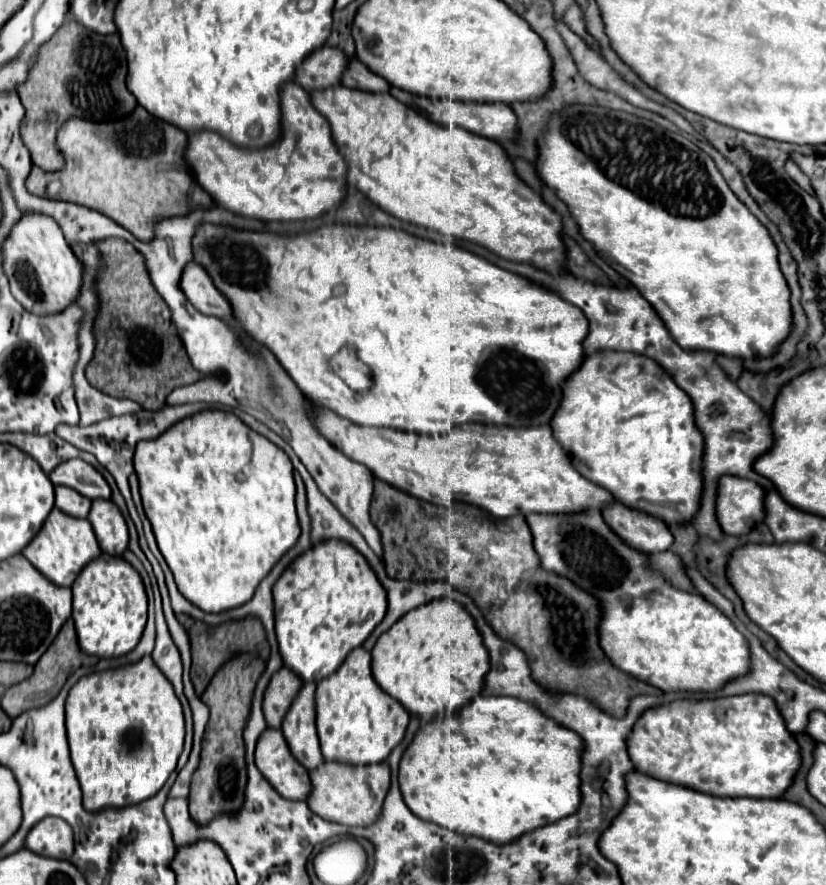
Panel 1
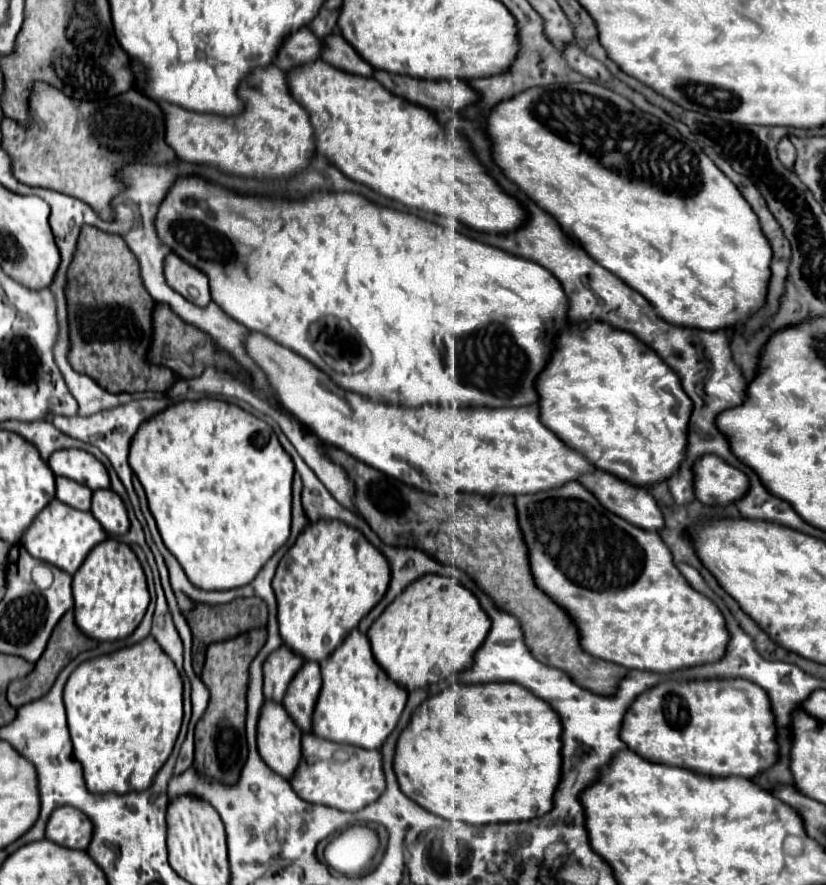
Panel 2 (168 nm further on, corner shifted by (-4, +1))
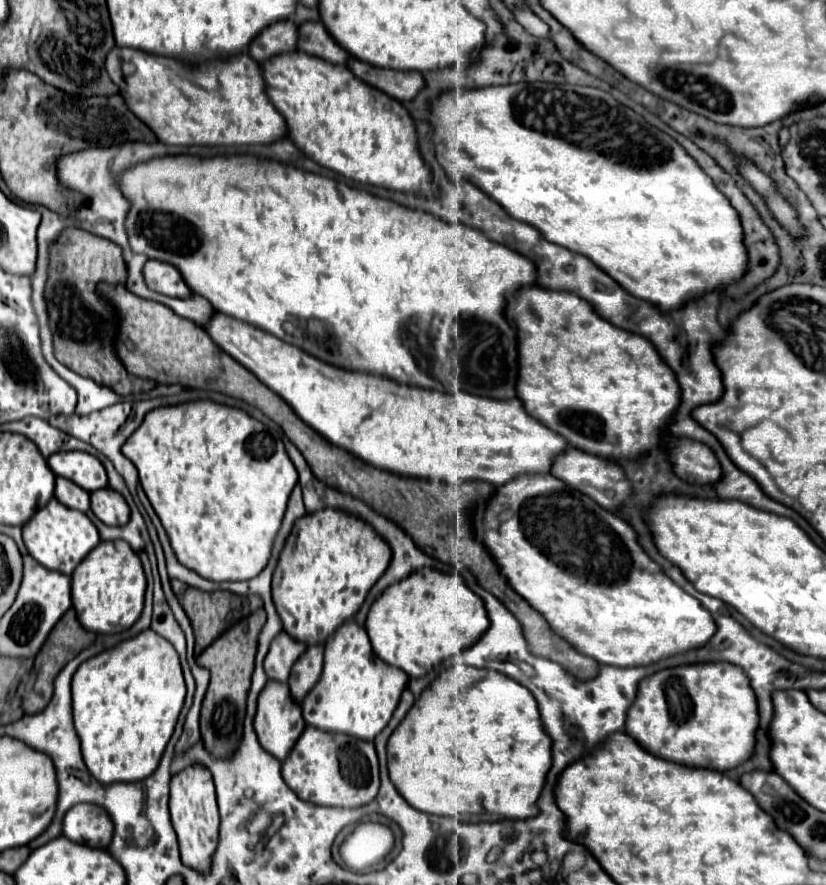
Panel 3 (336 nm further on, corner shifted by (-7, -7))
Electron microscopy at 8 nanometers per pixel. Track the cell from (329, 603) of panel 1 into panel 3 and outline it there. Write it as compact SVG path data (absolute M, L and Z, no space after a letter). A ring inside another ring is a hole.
M325 508L315 514L305 514L301 520L295 522L273 574L273 602L283 622L283 630L305 646L327 644L327 640L337 632L337 628L349 622L359 612L359 608L369 596L369 590L389 568L389 562L389 546L363 520L353 518L345 512L337 512L333 508Z

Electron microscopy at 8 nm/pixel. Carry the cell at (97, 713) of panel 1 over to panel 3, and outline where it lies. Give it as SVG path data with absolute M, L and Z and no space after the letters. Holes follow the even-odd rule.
M145 630L131 640L89 658L73 674L71 692L73 722L81 740L81 754L95 780L105 786L113 782L141 782L157 770L185 702L185 680L179 656L165 638L153 630Z

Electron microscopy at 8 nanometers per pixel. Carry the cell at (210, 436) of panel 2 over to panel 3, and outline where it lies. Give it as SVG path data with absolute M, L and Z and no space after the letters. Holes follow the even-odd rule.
M197 400L197 402L181 404L181 406L155 408L155 410L149 412L149 416L145 416L145 422L131 434L129 442L125 442L123 454L137 466L139 482L141 482L151 506L155 508L161 524L165 526L165 532L169 534L169 542L173 546L173 552L177 554L177 560L183 566L189 566L189 570L197 570L197 574L205 576L211 582L251 580L267 566L267 562L271 558L271 552L273 552L273 542L277 538L277 530L281 530L281 522L283 522L283 516L285 516L285 510L287 510L289 494L291 494L293 486L297 484L297 470L295 470L293 462L289 460L283 442L273 438L261 422L257 422L255 418L251 418L249 414L245 414L239 408L223 406L223 404L217 404L217 402L211 402L211 400Z

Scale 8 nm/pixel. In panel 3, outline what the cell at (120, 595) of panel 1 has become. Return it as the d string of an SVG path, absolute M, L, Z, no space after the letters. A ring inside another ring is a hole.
M123 540L95 546L71 576L71 598L77 618L85 630L95 634L119 634L129 630L143 612L143 596L145 574L141 560Z

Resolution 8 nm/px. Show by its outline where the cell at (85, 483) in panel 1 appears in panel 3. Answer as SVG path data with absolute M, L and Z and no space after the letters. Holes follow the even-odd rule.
M57 452L47 460L55 476L63 476L87 492L107 488L107 474L103 464L87 452Z

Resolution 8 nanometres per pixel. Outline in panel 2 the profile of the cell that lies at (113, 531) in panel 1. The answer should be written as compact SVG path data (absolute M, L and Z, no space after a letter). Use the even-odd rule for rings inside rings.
M110 488L94 490L94 494L92 494L92 514L102 524L102 528L110 534L124 534L130 528L124 502Z

